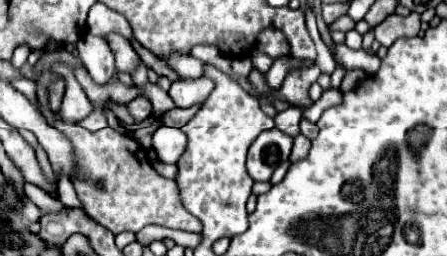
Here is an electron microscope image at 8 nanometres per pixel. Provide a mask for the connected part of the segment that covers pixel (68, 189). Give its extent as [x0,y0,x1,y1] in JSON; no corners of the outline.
[59,179,85,211]

